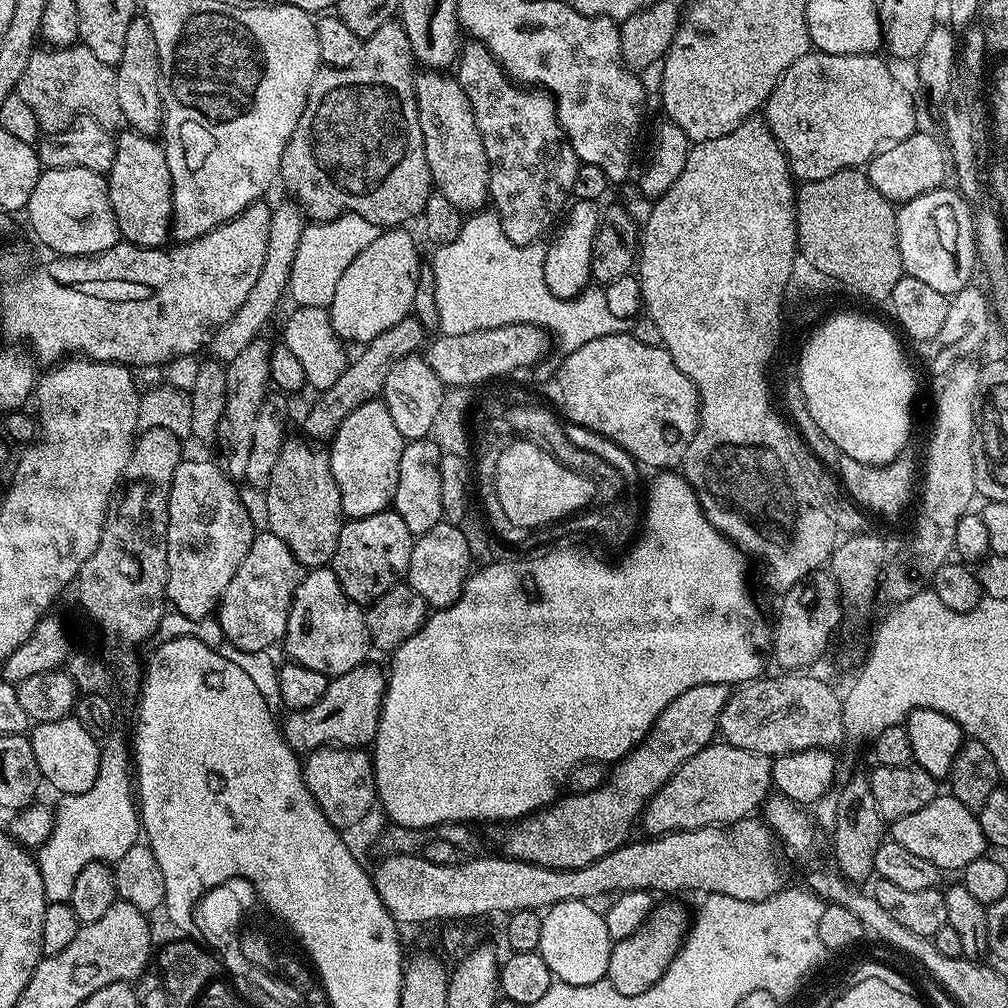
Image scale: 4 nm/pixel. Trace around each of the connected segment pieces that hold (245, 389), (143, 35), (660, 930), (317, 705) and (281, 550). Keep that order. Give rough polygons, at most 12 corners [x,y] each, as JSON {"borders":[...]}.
{"borders":[[[270,344],[226,365],[222,467],[244,480],[258,410],[270,395]],[[133,16],[114,65],[123,123],[144,136],[164,127],[158,42]],[[680,908],[612,945],[607,981],[642,994],[684,943]],[[365,662],[282,720],[297,753],[376,738],[386,672]],[[257,531],[218,605],[247,652],[279,645],[301,579],[290,546]]]}

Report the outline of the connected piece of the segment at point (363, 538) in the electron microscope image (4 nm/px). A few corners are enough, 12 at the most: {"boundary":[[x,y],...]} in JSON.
{"boundary":[[348,518],[330,567],[367,606],[407,577],[410,526]]}

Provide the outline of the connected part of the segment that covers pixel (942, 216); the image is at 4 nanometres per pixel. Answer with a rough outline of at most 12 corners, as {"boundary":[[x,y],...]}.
{"boundary":[[955,187],[899,205],[905,273],[951,298],[973,283],[974,212]]}

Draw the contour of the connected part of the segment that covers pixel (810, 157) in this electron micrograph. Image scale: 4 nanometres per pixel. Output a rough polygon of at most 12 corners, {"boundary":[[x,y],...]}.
{"boundary":[[810,50],[762,116],[797,181],[917,131],[876,54]]}

